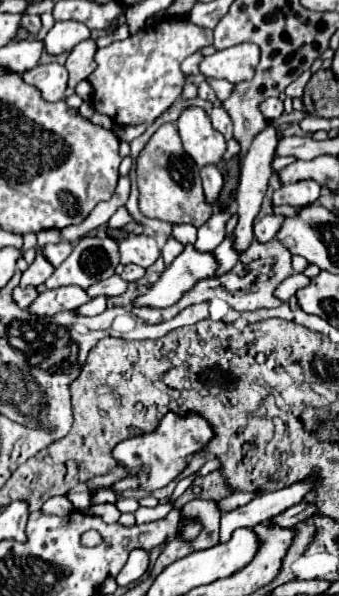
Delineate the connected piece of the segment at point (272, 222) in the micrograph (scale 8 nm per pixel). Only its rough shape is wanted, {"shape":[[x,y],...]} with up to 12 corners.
{"shape":[[265,215],[255,221],[257,241],[269,241],[283,227],[283,215]]}

